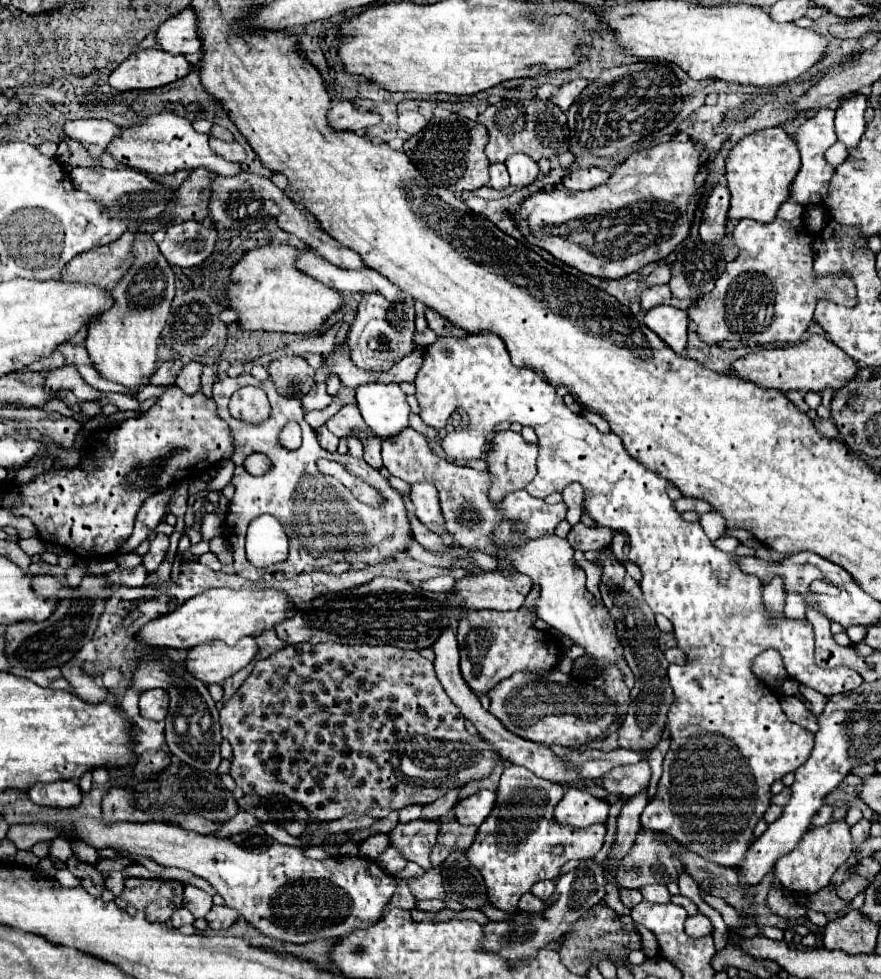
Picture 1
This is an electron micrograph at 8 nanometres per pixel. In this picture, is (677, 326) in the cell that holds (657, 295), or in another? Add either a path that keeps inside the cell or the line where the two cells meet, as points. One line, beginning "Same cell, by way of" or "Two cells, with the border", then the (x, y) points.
Two cells, with the border (643, 312), (649, 311), (651, 310), (651, 308), (660, 305), (669, 305), (675, 308), (687, 310)

